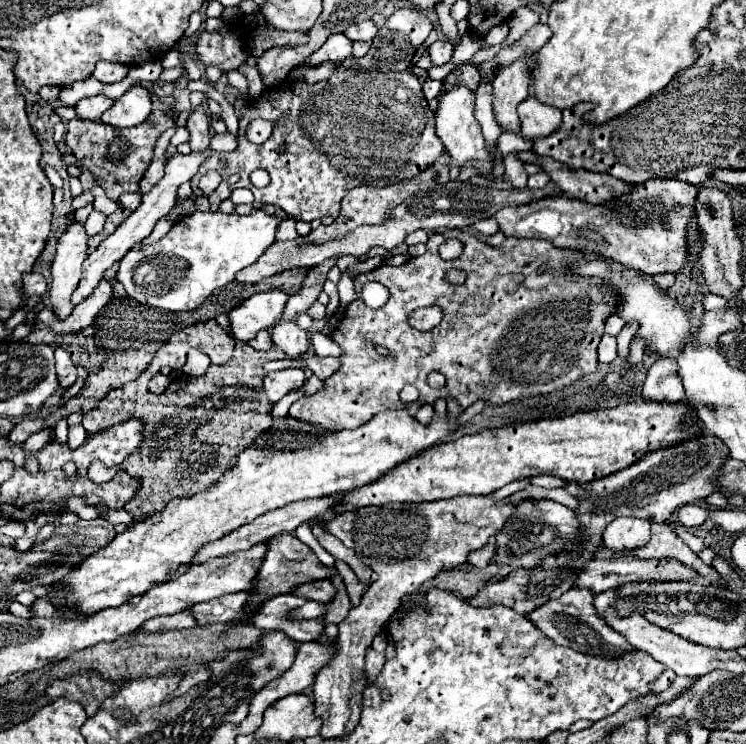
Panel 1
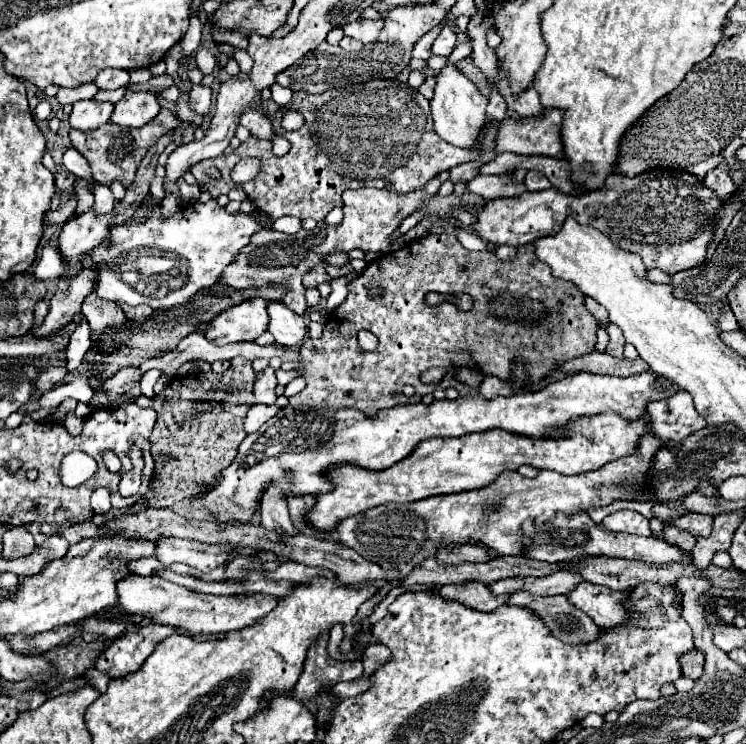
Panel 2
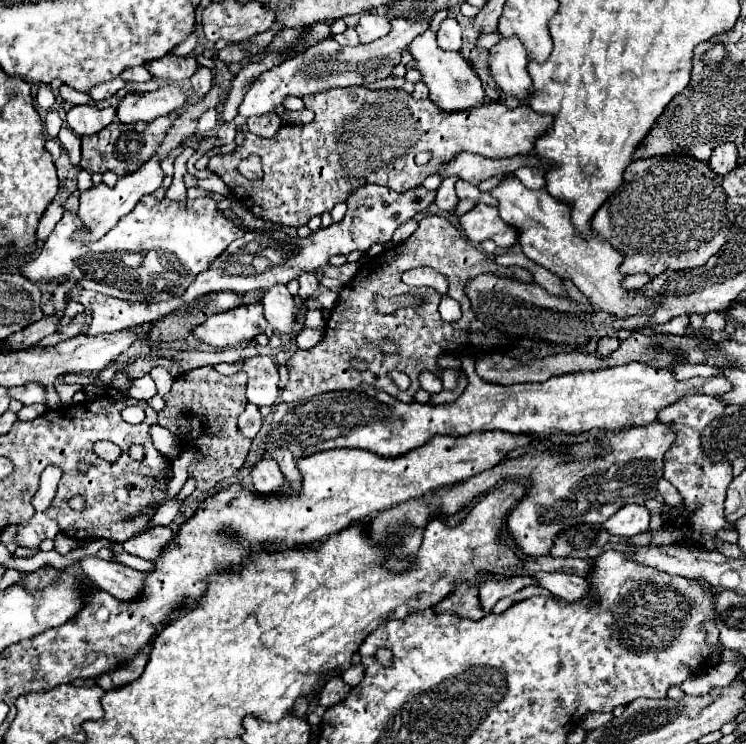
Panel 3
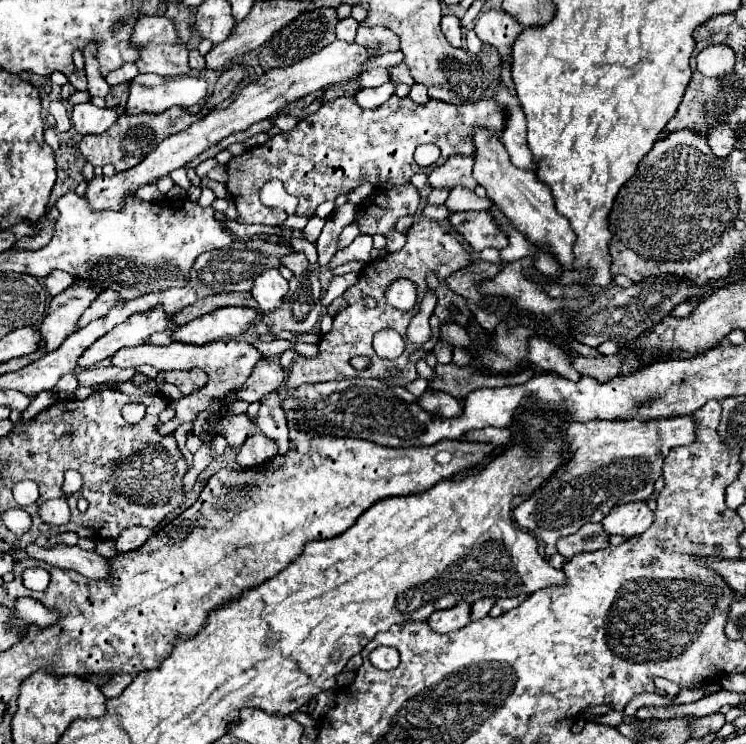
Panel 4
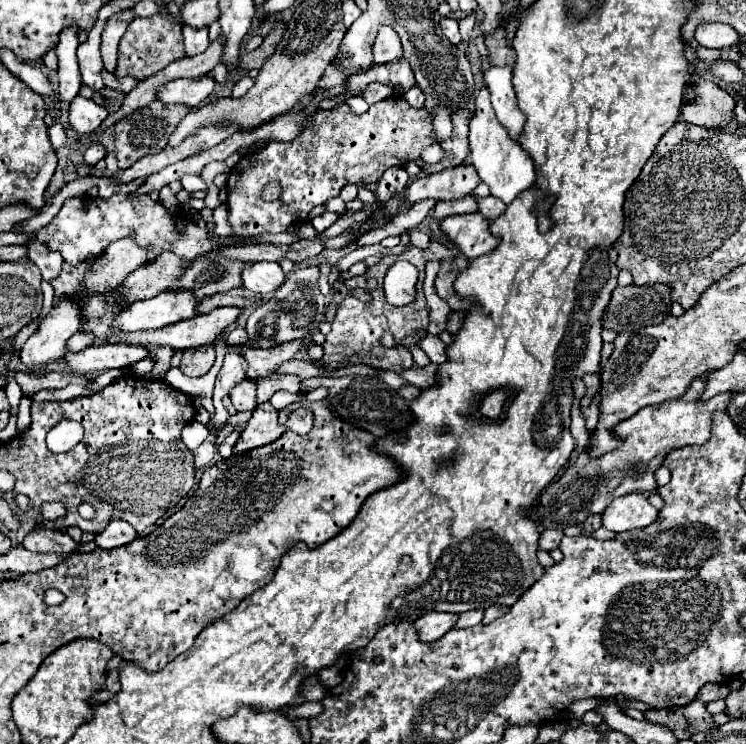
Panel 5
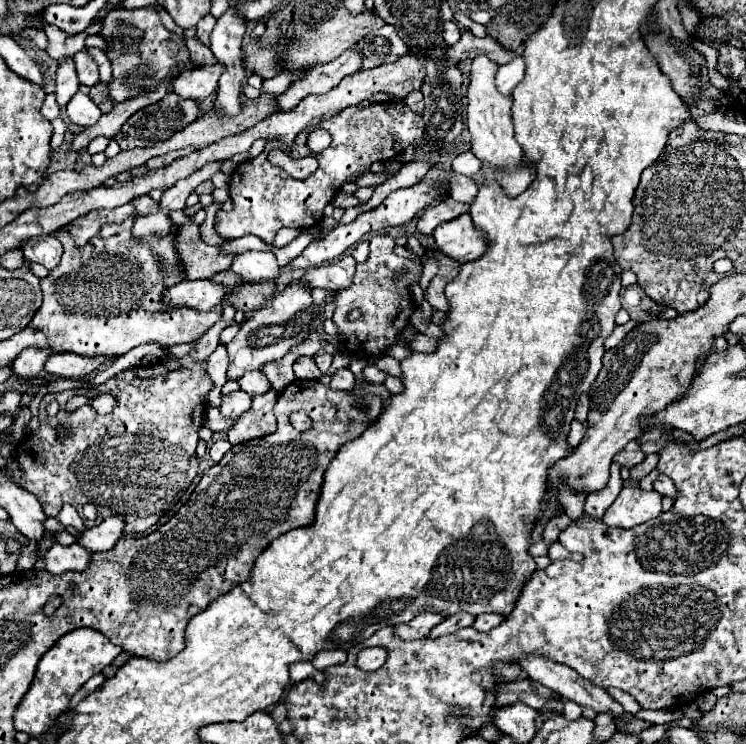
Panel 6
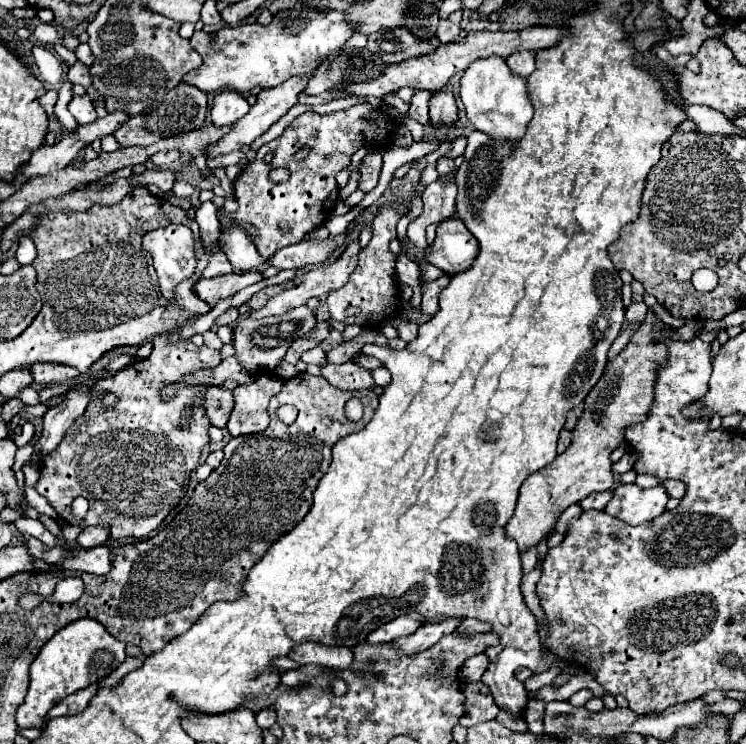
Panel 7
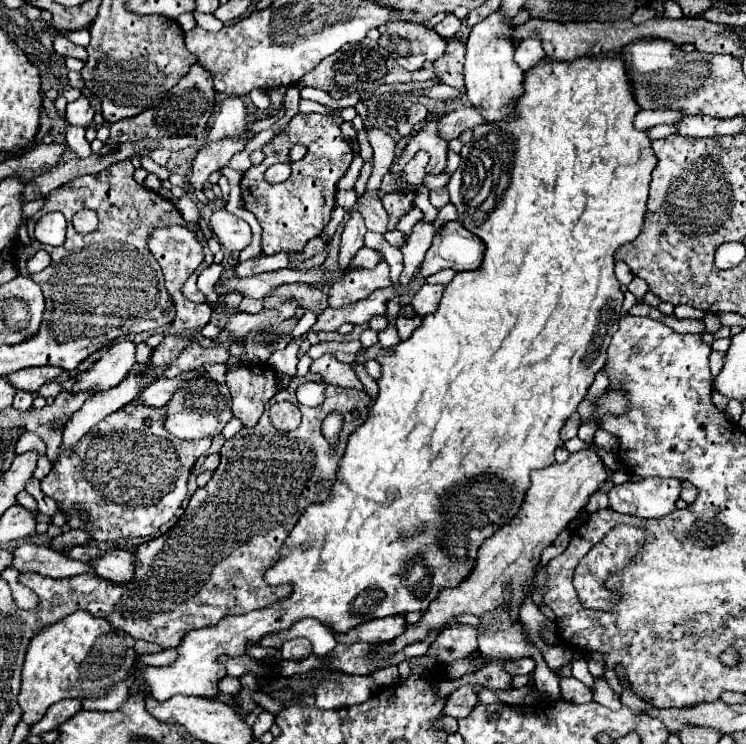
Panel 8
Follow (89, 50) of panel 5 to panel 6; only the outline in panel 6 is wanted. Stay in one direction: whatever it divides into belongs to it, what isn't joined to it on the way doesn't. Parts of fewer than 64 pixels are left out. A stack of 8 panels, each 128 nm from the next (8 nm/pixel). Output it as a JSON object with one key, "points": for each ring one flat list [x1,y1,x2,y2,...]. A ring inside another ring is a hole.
{"points":[[86,48,74,56,74,62,76,62,76,72,78,72,80,84,86,84,86,86,98,84,98,66,96,66,94,58,86,52]]}

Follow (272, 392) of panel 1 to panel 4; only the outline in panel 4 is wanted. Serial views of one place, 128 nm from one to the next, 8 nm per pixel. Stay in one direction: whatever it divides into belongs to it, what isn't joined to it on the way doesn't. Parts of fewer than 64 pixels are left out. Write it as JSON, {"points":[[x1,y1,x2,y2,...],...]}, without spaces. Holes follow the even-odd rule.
{"points":[[264,358,260,360,260,364,256,364,250,378,236,392,236,396,244,402,260,402,270,392,276,392,282,382,284,382,284,370,276,362]]}

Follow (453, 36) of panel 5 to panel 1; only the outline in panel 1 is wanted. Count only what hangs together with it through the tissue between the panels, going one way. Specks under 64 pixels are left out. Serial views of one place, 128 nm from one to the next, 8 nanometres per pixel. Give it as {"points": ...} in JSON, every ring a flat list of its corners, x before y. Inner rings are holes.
{"points":[[436,40,436,42,428,48,428,52,430,52,432,64,434,64,434,66,442,66,442,64,446,64,446,62,452,58,454,48,452,48,452,44,448,44,448,40]]}

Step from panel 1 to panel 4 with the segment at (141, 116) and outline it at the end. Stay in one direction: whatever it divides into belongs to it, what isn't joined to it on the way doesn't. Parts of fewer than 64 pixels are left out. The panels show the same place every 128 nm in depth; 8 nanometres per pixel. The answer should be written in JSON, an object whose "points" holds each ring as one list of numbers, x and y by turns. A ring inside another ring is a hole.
{"points":[[138,74,130,84,126,114,160,114,172,106,192,108,206,98,208,84,196,76,160,78,156,74]]}

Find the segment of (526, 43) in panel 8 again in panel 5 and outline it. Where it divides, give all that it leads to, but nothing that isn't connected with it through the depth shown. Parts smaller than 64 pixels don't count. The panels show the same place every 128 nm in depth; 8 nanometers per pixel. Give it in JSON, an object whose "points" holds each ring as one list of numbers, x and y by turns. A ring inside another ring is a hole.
{"points":[[488,68,488,72,484,72,484,84,490,92,496,118,500,120,500,124,504,124,504,128,508,128,508,134,518,142,520,132,524,128,524,114,516,104,516,94,512,88,512,68]]}

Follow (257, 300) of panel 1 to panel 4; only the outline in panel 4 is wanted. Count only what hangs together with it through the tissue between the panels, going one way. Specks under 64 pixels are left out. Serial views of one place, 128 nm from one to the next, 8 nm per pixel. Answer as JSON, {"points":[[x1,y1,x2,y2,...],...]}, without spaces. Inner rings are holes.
{"points":[[218,308,200,316,174,332,174,338,184,344,210,344,222,338,236,338,248,330,258,318,254,308]]}

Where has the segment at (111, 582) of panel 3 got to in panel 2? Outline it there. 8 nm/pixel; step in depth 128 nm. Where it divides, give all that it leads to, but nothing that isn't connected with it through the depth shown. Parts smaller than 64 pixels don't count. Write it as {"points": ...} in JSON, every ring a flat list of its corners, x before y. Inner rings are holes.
{"points":[[128,576,118,582,120,608,128,614,142,614,146,622,170,624,186,634,218,634,236,628,248,628,256,620,262,620,276,604,278,596,272,594,240,594,240,596,210,596,198,594,188,588,176,586,158,576]]}

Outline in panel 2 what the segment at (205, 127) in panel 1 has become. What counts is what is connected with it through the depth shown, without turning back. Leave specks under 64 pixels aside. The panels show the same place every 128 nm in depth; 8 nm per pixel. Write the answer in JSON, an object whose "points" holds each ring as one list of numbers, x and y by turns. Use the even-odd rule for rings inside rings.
{"points":[[202,84,192,86,188,106,190,106,192,112,206,116,210,112,210,106,212,106,212,92,210,92,210,88,208,86,202,86]]}

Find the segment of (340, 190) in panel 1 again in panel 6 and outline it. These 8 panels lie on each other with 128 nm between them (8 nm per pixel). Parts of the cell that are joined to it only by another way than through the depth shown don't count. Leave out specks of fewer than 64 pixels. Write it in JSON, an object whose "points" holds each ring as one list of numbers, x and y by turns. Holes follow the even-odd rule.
{"points":[[382,102,370,104,364,110,356,106,340,110,336,116,322,120,318,128,324,128,332,136,332,144,322,152,312,152,306,146,310,130,302,130,292,146,282,146,272,140,266,144,264,152,256,158,250,158,238,164,232,172,232,180,228,186,234,208,230,212,220,210,216,214,216,232,224,238,240,238,246,234,254,234,268,244,272,244,276,232,280,228,312,228,322,220,322,210,332,202,334,194,342,188,344,182,354,182,372,162,388,162,400,156,408,146,422,148,424,152,432,152,424,136,424,120,420,114,408,110,408,106,400,102],[274,148,282,148,290,158,314,156,318,158,318,170,310,174,306,180,290,178,282,168,272,166,268,162,268,152]]}

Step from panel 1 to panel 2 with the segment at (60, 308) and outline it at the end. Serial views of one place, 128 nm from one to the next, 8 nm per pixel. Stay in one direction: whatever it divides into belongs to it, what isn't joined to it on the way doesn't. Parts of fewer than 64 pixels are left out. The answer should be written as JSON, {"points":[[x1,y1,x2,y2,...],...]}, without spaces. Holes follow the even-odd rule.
{"points":[[88,210,84,214,80,214,78,218,68,220,58,236,58,246,60,246,60,254,64,256,64,278,70,280,74,278,80,270,82,270,82,260,88,252,92,252,102,238,110,232,108,224,110,224,112,214,104,214,104,216,96,216,94,210]]}

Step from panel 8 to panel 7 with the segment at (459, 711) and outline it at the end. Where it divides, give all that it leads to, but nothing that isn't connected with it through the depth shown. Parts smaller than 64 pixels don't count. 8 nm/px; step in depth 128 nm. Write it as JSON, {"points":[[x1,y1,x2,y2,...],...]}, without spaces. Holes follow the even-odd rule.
{"points":[[470,682,464,690,466,696,466,714,460,718,464,728,476,726,486,720,494,720,498,716,498,706,490,694,490,688,484,682]]}

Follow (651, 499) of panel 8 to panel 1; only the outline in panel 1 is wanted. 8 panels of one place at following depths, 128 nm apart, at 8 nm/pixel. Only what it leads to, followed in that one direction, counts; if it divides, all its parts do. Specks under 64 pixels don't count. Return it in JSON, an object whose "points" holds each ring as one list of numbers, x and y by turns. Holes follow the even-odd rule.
{"points":[[616,518,608,524,602,538,610,550,642,548,650,540,650,522,644,518]]}

